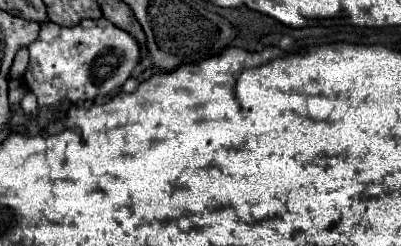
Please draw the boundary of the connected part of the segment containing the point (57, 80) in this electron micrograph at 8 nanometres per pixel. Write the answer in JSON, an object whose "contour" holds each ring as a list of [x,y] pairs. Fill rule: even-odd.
{"contour":[[[106,18],[82,20],[72,28],[44,22],[38,40],[32,42],[28,50],[30,64],[24,82],[42,108],[60,108],[62,100],[78,104],[84,100],[96,100],[98,96],[110,96],[130,78],[130,72],[140,60],[136,40],[128,32],[112,26]]]}

